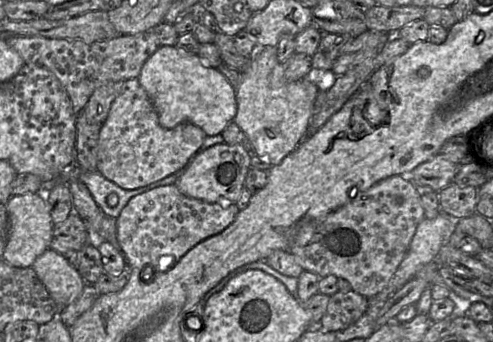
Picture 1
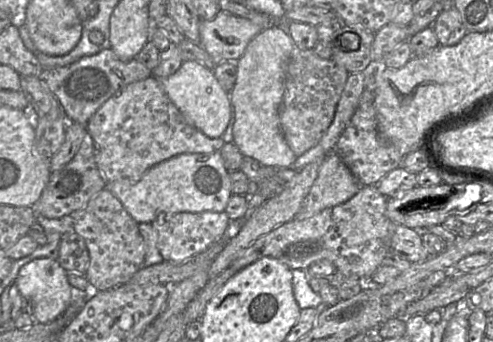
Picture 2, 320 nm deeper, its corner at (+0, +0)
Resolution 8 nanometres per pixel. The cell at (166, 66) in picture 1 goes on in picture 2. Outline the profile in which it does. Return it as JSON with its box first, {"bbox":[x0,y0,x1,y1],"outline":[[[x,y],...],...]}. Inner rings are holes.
{"bbox":[156,61,233,138],"outline":[[[186,61],[174,74],[156,79],[188,124],[210,138],[220,138],[224,135],[233,108],[229,92],[221,87],[212,69],[194,61]]]}

